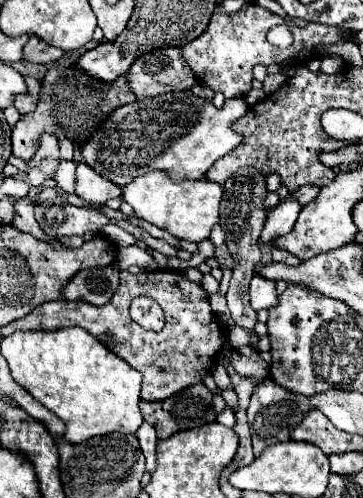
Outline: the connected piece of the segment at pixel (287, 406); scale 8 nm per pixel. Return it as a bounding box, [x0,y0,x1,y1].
[247,377,313,455]

